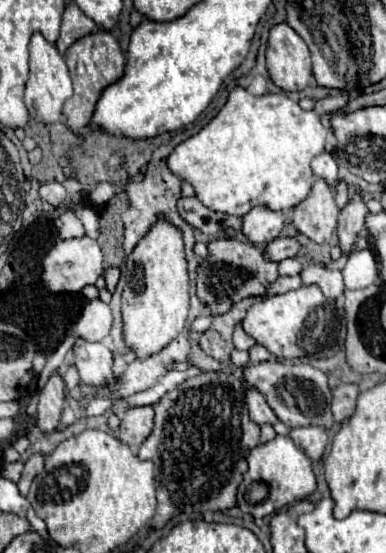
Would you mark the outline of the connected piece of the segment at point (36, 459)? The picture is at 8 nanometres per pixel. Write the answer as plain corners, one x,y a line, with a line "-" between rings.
32,454
30,460
24,464
24,472
22,472
22,478
20,478
20,482
18,482
18,488
20,488
20,492
22,492
24,496
28,494
28,488
30,488
30,484
32,484
34,476
36,476
38,472
42,472
44,460
46,460
44,454

